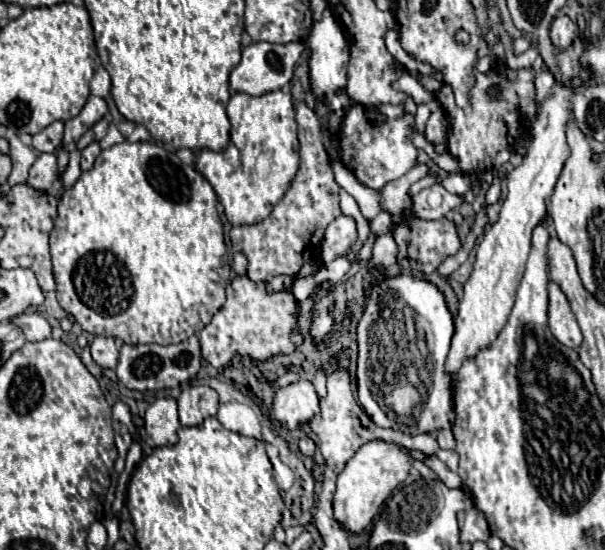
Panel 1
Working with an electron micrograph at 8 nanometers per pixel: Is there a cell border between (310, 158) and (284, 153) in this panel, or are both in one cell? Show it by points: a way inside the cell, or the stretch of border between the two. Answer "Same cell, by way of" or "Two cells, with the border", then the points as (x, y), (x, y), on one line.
Two cells, with the border (273, 207), (283, 198), (288, 186), (291, 184), (292, 178), (295, 178), (299, 170), (298, 125), (295, 121), (294, 102)

